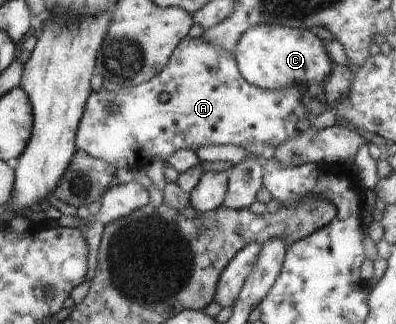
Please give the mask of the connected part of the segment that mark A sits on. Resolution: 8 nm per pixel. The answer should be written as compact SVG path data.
M183 38L174 48L162 72L148 82L124 87L117 93L104 88L100 92L92 91L79 122L76 148L94 158L105 160L115 169L134 170L146 166L155 160L155 156L167 160L176 151L190 149L195 152L198 147L207 144L244 147L246 143L254 141L265 142L276 148L311 126L306 107L301 102L305 89L296 84L275 95L264 93L244 80L233 53L219 49L203 38Z

